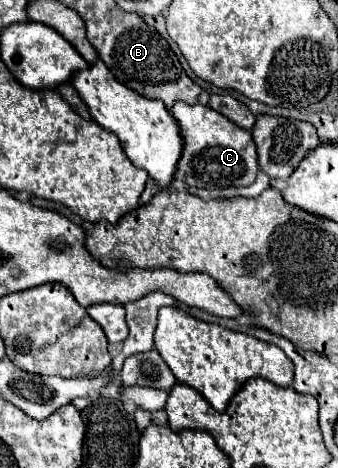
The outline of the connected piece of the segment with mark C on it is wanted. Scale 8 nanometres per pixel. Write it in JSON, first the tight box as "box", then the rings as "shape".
{"box":[171,102,259,190],"shape":[[[175,102],[171,114],[183,138],[183,150],[177,162],[173,182],[183,180],[191,188],[207,188],[207,190],[229,186],[241,188],[255,182],[259,162],[253,134],[249,130],[233,124],[225,116],[217,116],[217,112],[209,110],[205,104],[189,106],[183,102]]]}

